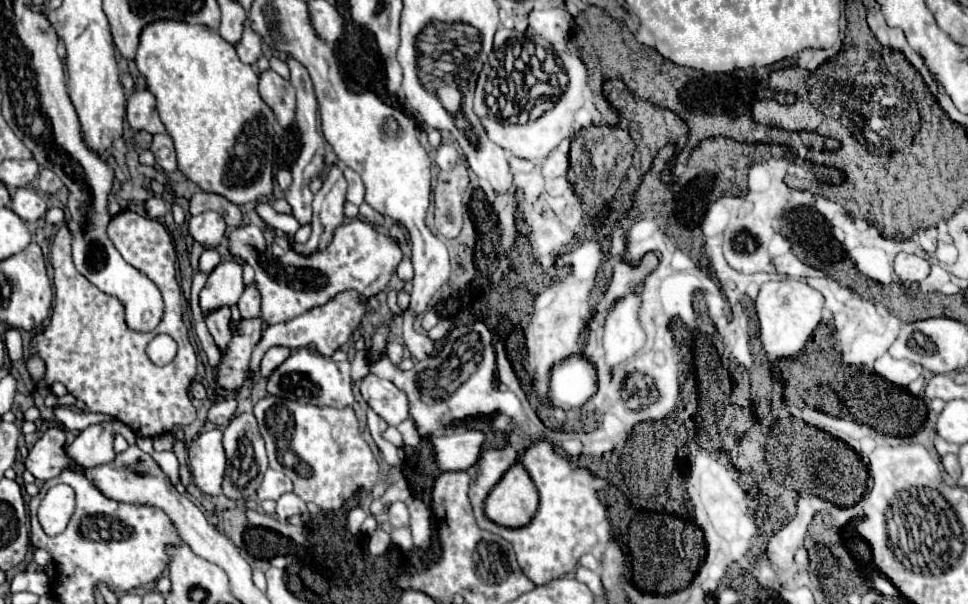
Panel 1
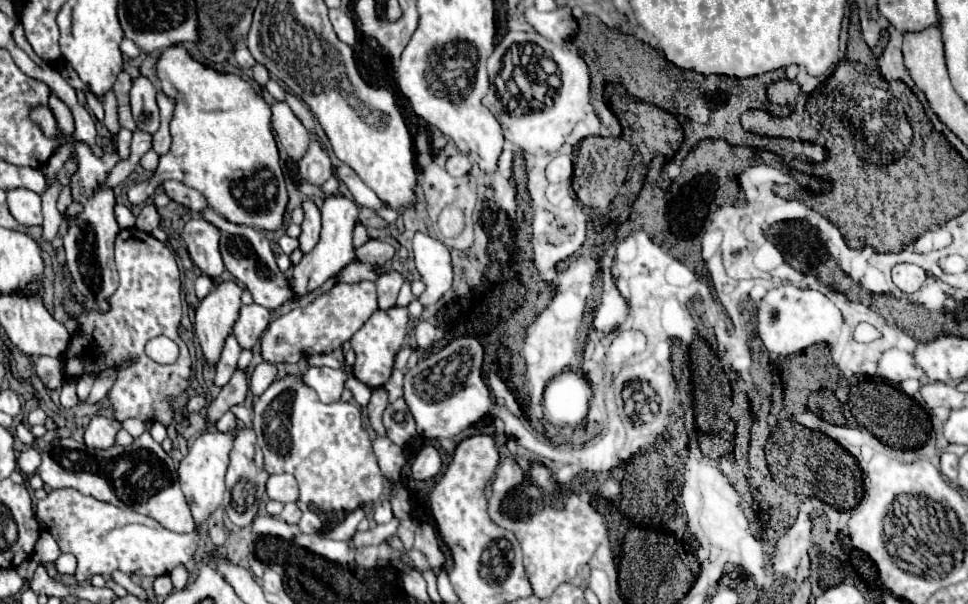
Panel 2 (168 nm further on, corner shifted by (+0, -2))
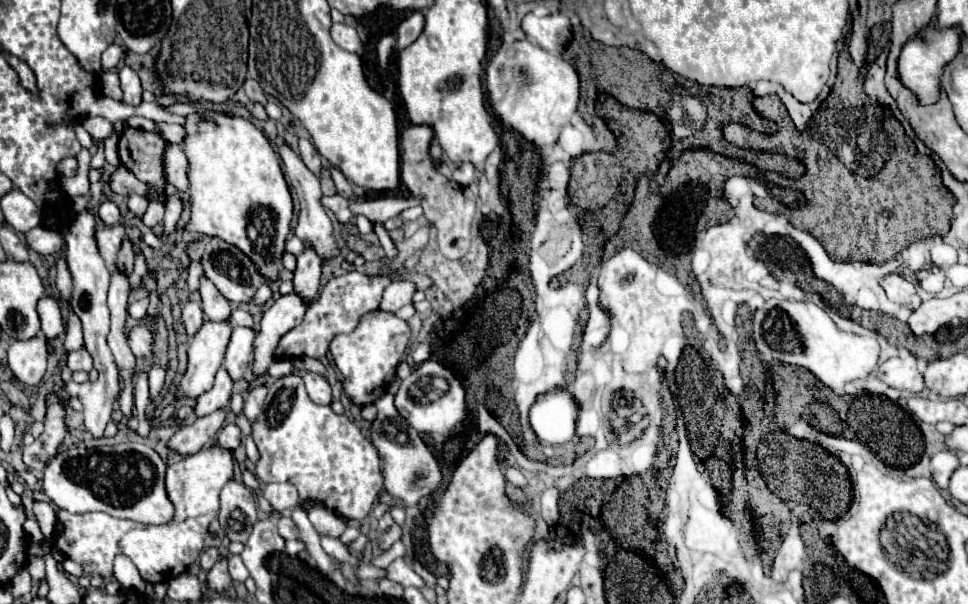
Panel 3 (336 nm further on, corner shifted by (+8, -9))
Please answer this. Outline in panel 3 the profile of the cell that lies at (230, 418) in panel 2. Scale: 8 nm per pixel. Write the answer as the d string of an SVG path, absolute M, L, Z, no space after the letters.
M227 424L219 430L217 434L217 442L221 448L227 448L227 450L237 450L241 446L241 430L237 428L237 424Z

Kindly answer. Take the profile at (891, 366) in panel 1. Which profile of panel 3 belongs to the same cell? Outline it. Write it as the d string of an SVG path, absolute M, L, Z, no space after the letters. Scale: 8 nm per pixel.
M901 350L899 358L889 358L887 362L883 362L877 370L877 376L897 390L907 390L911 394L921 394L925 390L919 362L907 350Z

